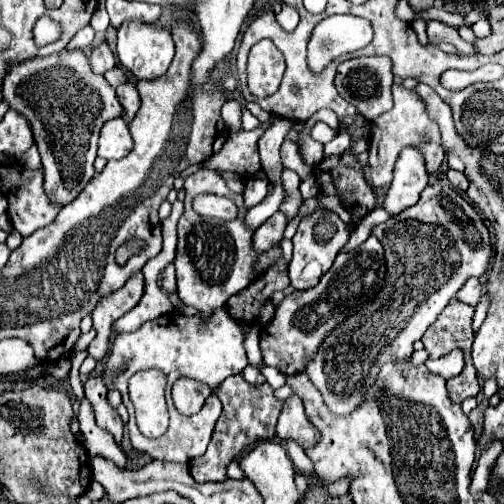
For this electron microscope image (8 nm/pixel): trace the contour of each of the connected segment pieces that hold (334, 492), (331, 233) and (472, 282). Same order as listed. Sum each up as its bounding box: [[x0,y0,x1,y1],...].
[[327,476,349,496],[289,210,349,290],[457,278,483,306]]

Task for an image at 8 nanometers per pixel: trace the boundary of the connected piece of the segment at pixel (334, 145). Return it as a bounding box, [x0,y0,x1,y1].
[325,132,351,156]

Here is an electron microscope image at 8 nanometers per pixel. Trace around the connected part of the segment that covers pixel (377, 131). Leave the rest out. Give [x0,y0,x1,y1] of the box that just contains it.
[369,84,445,188]

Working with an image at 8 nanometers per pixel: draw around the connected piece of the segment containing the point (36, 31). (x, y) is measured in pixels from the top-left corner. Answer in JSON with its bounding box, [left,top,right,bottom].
[33,16,61,48]

